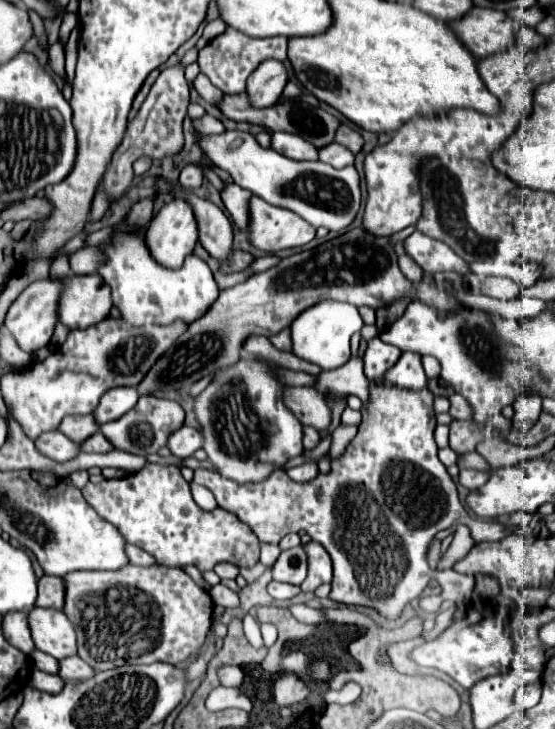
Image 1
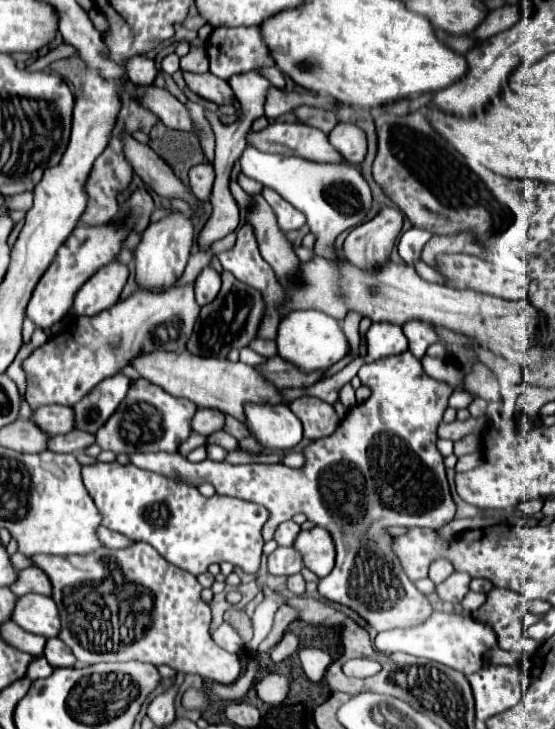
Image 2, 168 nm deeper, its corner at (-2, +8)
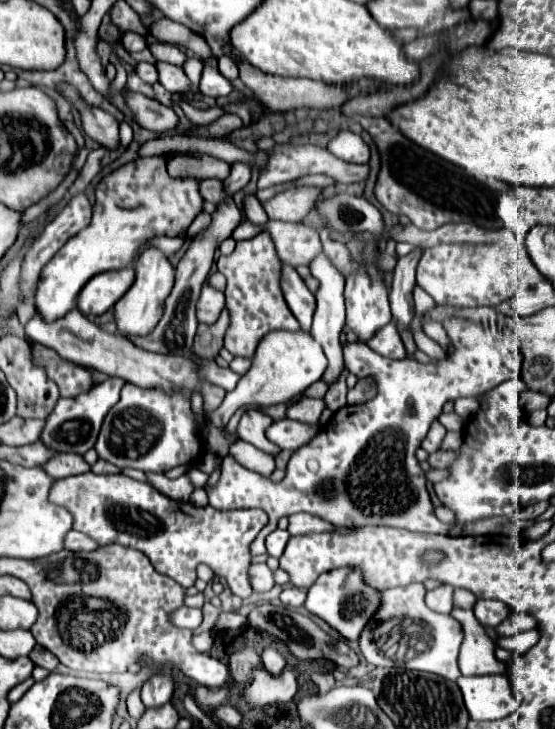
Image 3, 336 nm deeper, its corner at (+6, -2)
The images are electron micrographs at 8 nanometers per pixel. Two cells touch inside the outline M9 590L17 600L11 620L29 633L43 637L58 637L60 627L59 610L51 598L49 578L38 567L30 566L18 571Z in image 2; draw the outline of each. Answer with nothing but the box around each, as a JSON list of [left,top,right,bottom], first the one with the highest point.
[[9,566,52,597],[11,593,60,637]]

